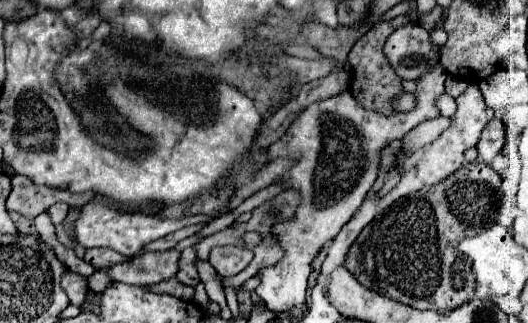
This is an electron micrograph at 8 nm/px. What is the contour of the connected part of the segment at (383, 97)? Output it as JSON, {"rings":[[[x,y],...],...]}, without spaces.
{"rings":[[[395,17],[391,21],[379,21],[375,23],[351,49],[349,53],[349,65],[353,69],[353,95],[357,97],[357,101],[365,107],[365,109],[375,109],[375,111],[383,111],[383,113],[393,113],[391,109],[391,97],[395,97],[395,93],[401,91],[401,85],[395,83],[399,81],[397,73],[389,67],[389,61],[385,61],[383,55],[383,43],[385,39],[401,25],[409,23],[407,17]]]}

